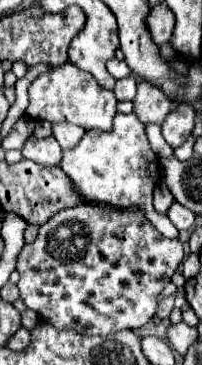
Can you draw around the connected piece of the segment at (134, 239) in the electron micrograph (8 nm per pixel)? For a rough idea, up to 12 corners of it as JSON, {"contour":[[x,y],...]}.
{"contour":[[136,207],[58,211],[18,255],[56,329],[140,329],[184,259]]}

